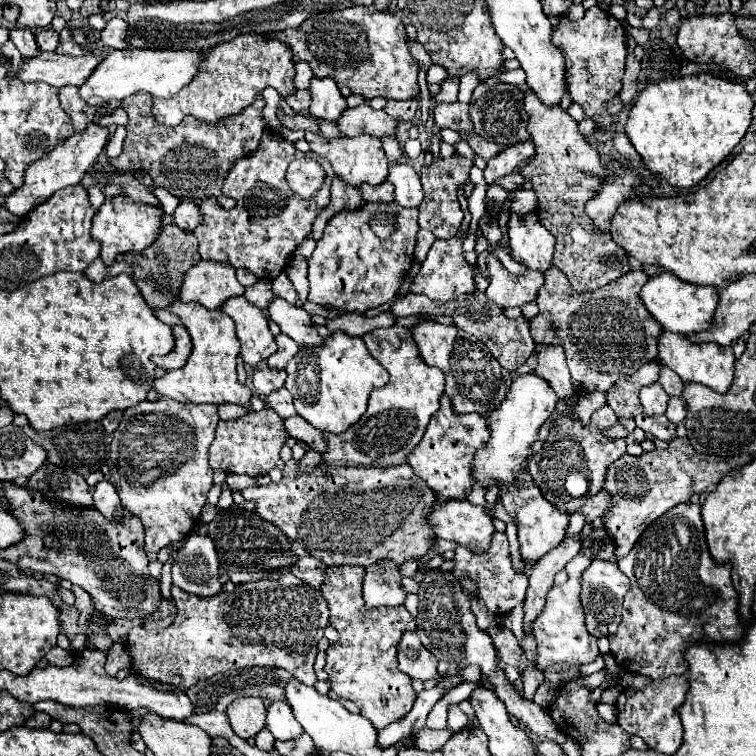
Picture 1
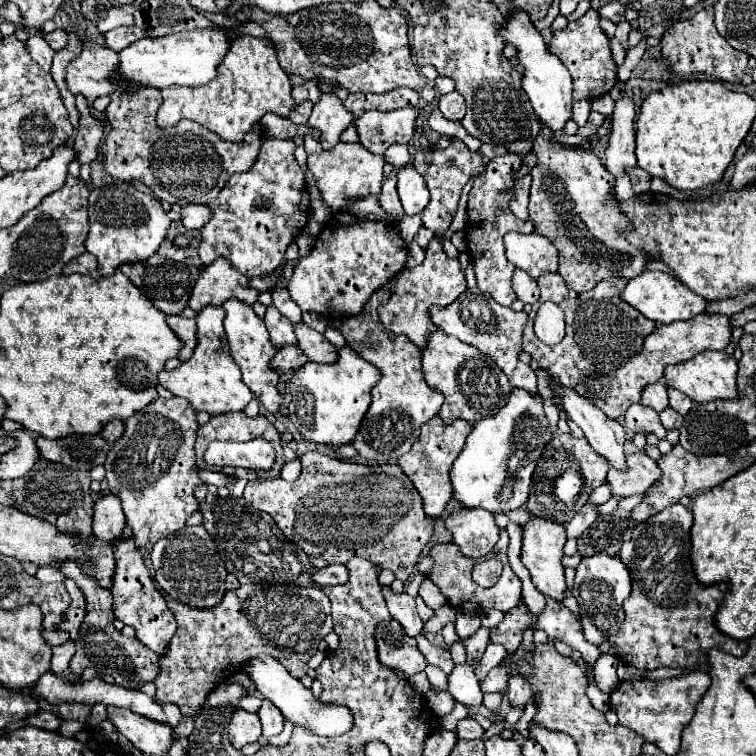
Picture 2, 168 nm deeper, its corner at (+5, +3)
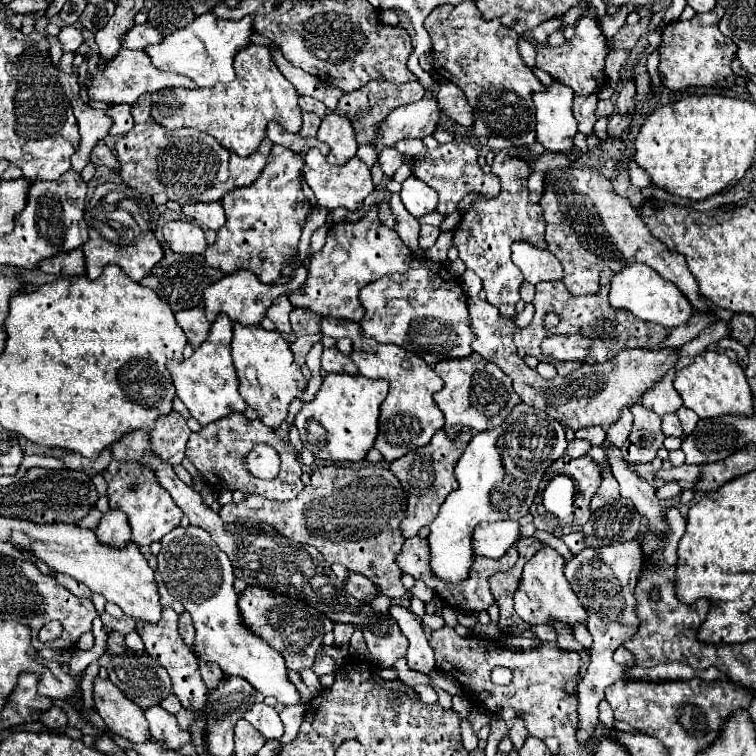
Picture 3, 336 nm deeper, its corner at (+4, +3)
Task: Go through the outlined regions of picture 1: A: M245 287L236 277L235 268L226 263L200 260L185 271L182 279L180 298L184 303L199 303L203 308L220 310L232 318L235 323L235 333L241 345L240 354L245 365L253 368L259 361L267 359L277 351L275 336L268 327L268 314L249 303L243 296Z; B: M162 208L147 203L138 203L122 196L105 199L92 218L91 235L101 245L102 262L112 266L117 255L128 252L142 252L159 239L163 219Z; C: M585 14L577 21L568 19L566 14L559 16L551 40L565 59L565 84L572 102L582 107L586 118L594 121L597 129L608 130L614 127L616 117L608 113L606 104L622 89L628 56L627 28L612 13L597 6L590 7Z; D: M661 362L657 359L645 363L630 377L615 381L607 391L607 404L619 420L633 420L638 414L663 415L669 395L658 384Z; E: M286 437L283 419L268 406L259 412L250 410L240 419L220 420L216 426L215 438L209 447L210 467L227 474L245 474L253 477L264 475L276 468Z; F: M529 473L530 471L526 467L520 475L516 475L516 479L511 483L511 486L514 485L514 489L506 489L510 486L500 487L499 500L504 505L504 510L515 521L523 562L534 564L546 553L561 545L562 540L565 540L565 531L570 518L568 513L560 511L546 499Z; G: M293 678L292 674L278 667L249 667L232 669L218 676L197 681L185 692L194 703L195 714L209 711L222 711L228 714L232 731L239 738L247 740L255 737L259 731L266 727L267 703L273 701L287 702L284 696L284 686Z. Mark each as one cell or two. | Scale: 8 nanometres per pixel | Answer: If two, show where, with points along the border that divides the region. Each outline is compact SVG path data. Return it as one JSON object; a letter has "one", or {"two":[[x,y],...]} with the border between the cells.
{"A":{"two":[[242,296],[231,296],[219,309]]},"B":"one","C":"one","D":{"two":[[657,382],[645,385],[639,391],[638,399],[643,412]]},"E":"one","F":"one","G":{"two":[[266,703],[259,696],[243,695],[237,697],[226,708],[226,711]]}}

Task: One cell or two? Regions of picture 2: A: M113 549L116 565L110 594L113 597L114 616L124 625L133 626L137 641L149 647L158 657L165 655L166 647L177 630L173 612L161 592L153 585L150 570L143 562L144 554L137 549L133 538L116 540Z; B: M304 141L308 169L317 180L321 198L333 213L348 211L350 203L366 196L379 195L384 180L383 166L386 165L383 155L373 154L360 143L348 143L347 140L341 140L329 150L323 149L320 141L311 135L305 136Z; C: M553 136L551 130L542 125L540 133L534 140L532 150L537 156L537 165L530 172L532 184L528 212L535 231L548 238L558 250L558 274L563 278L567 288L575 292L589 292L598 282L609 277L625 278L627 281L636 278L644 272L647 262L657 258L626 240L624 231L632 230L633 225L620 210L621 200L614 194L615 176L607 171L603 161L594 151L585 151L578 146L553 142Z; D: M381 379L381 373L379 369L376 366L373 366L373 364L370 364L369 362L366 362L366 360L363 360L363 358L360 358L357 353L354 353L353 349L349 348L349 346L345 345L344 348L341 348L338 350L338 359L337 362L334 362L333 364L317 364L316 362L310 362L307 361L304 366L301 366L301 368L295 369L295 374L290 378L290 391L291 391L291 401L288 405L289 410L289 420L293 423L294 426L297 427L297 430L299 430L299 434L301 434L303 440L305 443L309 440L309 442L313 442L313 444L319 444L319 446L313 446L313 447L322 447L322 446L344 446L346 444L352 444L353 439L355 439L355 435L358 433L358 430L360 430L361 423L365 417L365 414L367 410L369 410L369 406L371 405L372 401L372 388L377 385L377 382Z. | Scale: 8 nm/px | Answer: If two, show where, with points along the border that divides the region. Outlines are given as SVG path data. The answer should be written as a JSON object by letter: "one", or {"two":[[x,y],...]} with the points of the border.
{"A":"one","B":"one","C":"one","D":"one"}

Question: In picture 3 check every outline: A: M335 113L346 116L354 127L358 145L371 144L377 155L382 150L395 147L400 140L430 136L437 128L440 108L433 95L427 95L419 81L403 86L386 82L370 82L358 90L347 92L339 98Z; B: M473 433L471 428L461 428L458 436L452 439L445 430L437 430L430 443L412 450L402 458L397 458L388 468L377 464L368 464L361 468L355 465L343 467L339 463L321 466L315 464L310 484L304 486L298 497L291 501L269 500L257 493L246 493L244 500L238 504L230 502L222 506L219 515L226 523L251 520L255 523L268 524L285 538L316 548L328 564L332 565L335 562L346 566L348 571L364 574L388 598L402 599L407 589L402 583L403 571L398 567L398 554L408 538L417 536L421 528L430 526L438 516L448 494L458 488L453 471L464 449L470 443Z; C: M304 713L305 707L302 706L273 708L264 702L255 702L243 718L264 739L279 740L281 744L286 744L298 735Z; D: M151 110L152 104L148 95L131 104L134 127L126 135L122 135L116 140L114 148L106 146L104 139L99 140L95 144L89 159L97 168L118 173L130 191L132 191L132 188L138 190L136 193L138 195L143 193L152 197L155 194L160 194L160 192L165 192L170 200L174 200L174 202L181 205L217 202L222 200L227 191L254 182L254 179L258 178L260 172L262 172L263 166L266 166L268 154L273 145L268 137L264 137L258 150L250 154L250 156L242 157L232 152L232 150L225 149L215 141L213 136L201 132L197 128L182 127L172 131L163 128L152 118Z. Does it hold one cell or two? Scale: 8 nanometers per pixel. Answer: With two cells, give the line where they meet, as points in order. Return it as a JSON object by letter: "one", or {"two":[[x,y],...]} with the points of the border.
{"A":{"two":[[426,95],[394,108],[377,125],[370,140],[371,143]]},"B":{"two":[[389,467],[406,494],[406,516],[400,523],[399,528],[401,533],[407,538]]},"C":{"two":[[279,708],[278,714],[283,727],[279,739]]},"D":{"two":[[114,148],[114,156],[118,163],[116,172]]}}

